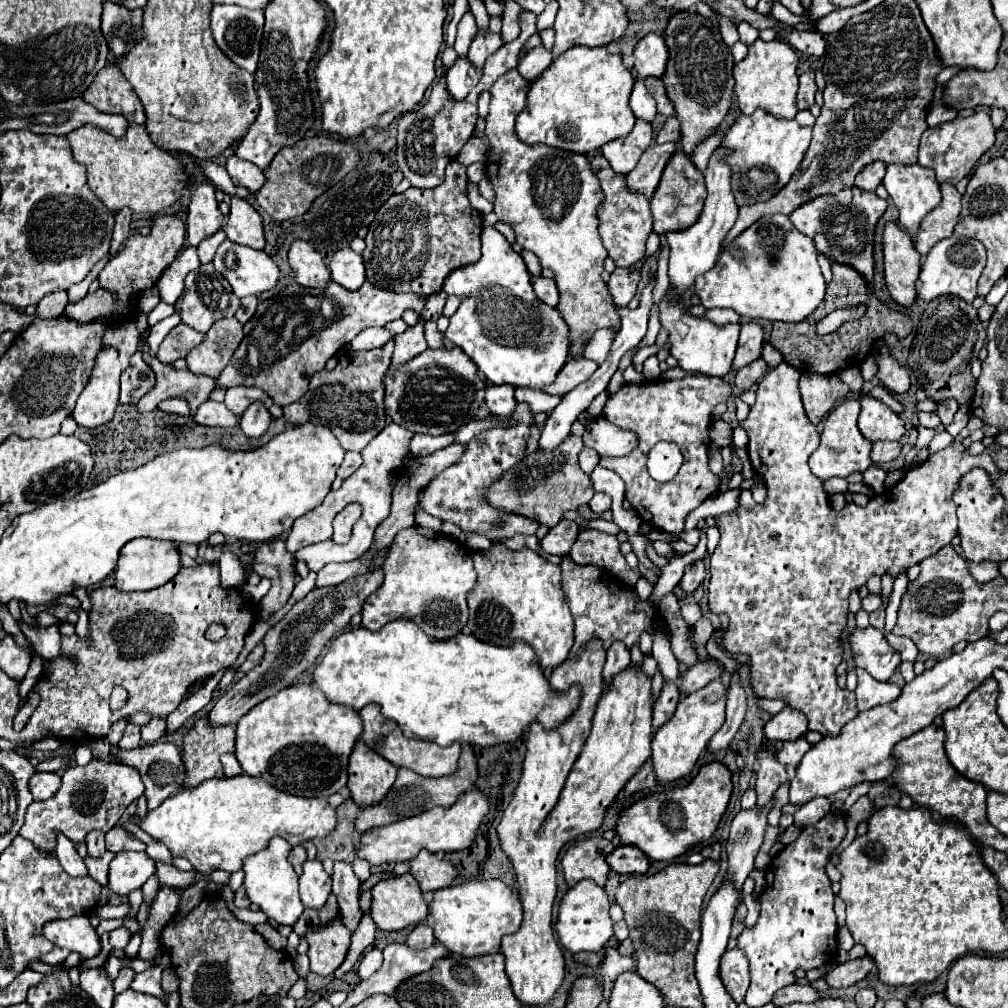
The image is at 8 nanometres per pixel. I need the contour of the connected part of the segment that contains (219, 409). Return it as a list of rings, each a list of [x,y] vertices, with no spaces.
[[[215,401],[201,403],[191,419],[199,425],[211,425],[211,427],[233,427],[239,421],[239,417],[233,415],[225,407],[225,403],[215,403]]]

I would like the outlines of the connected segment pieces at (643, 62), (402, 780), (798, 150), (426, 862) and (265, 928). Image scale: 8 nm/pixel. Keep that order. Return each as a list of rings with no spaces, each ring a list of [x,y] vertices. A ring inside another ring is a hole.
[[[649,33],[643,39],[639,39],[633,55],[635,55],[635,73],[641,75],[643,79],[651,75],[661,77],[661,71],[665,71],[667,51],[661,35]]]
[[[463,745],[461,757],[459,757],[459,767],[457,767],[457,771],[453,775],[447,775],[447,777],[439,777],[439,779],[421,777],[415,771],[409,771],[409,769],[401,767],[393,787],[389,789],[389,793],[379,803],[369,805],[369,807],[361,807],[361,813],[355,819],[355,831],[359,835],[363,835],[363,833],[367,833],[367,831],[371,831],[375,827],[385,827],[385,825],[403,821],[405,817],[419,815],[419,813],[423,813],[423,811],[427,811],[427,809],[431,809],[435,805],[451,807],[461,793],[465,793],[467,789],[471,789],[475,785],[475,781],[477,781],[477,759],[475,759],[473,749],[469,745]]]
[[[757,109],[751,117],[739,115],[729,125],[719,149],[727,149],[725,163],[731,167],[731,191],[737,205],[751,205],[771,199],[791,179],[793,171],[801,163],[811,139],[811,127],[799,127],[797,121],[779,119],[767,111]],[[757,169],[757,175],[753,173]]]
[[[419,851],[419,855],[409,861],[409,873],[417,879],[421,891],[435,891],[451,885],[455,867],[429,851]]]
[[[269,923],[257,925],[257,931],[265,937],[265,941],[267,941],[273,949],[277,949],[277,951],[287,951],[287,939],[281,937],[281,935],[277,933],[277,929],[273,929]]]

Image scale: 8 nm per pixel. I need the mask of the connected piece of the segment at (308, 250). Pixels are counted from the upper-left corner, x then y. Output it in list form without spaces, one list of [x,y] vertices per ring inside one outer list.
[[[297,239],[289,251],[289,265],[295,273],[295,279],[303,287],[325,287],[331,279],[327,265],[321,255],[313,249],[311,243]]]

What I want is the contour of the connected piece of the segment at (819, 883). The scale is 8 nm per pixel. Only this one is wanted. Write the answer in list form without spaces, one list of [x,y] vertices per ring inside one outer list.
[[[827,813],[821,821],[815,825],[803,827],[801,835],[797,841],[789,843],[775,855],[765,871],[765,891],[759,897],[761,903],[761,915],[759,921],[753,929],[747,929],[745,933],[739,935],[737,947],[745,951],[749,965],[751,965],[751,985],[745,995],[745,1003],[749,1007],[761,1007],[773,999],[773,993],[777,993],[781,987],[791,985],[795,981],[793,971],[797,967],[809,971],[819,965],[827,965],[837,957],[837,917],[833,913],[833,891],[831,891],[831,881],[825,873],[825,863],[829,859],[829,853],[839,847],[847,833],[845,827],[845,815],[843,813]]]

